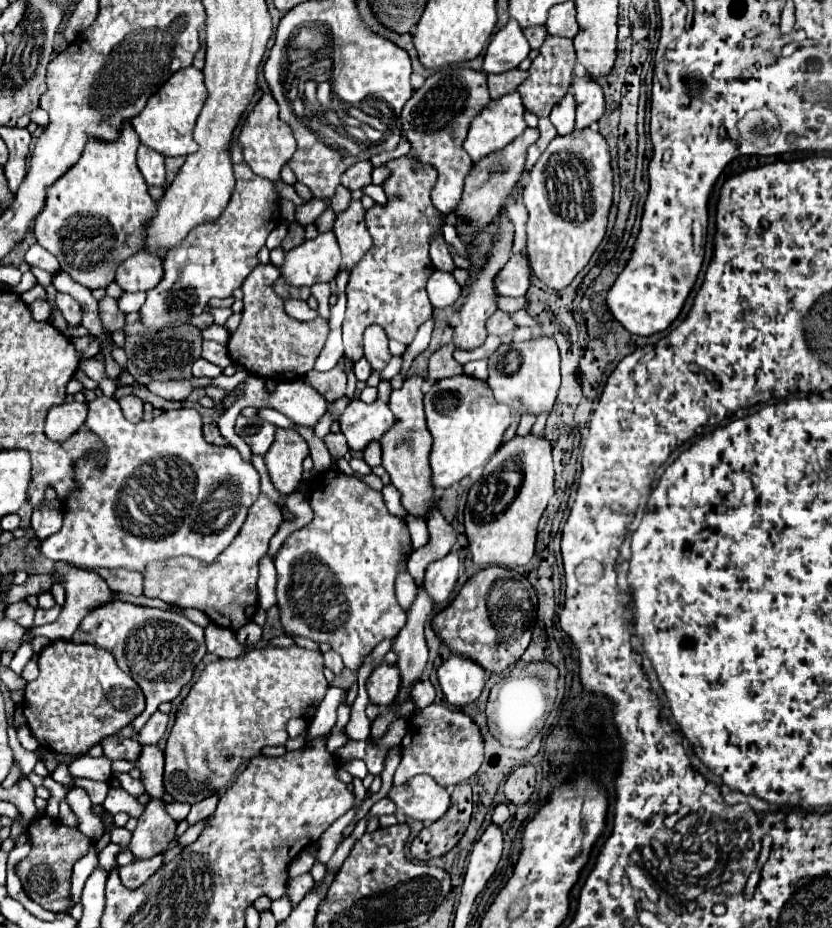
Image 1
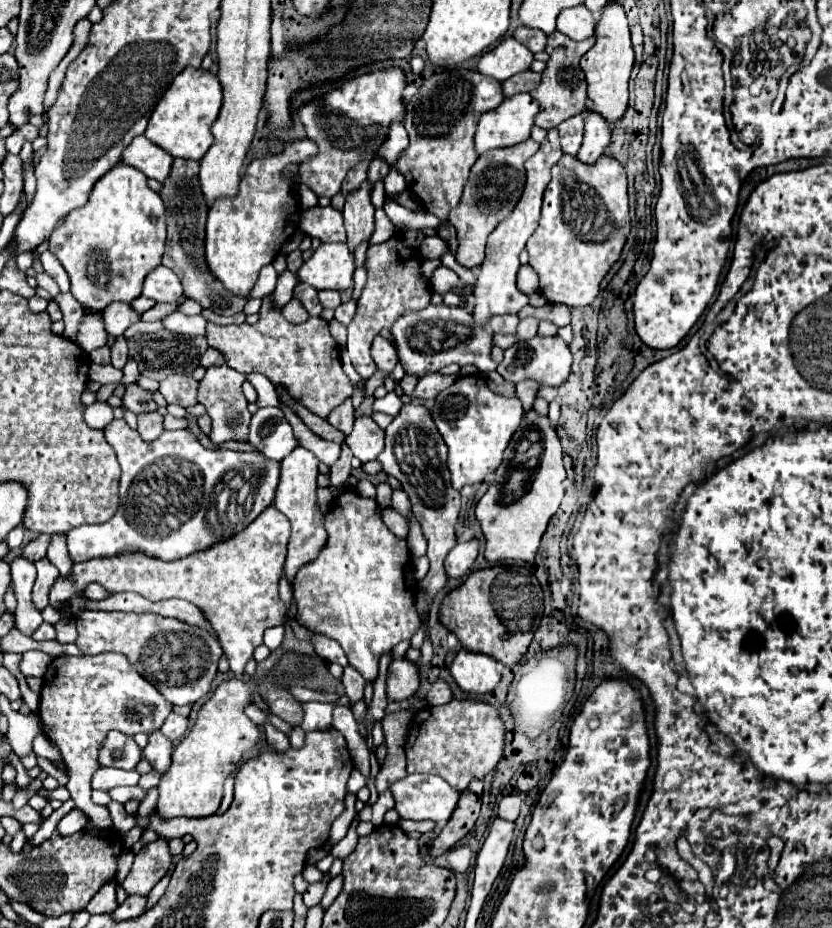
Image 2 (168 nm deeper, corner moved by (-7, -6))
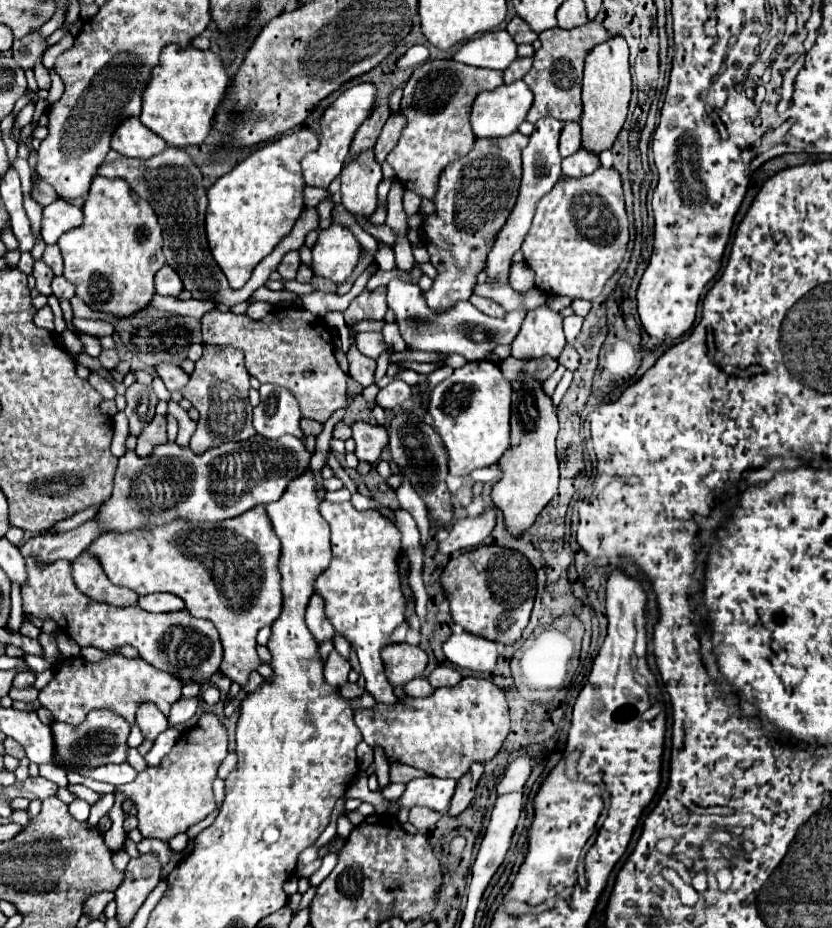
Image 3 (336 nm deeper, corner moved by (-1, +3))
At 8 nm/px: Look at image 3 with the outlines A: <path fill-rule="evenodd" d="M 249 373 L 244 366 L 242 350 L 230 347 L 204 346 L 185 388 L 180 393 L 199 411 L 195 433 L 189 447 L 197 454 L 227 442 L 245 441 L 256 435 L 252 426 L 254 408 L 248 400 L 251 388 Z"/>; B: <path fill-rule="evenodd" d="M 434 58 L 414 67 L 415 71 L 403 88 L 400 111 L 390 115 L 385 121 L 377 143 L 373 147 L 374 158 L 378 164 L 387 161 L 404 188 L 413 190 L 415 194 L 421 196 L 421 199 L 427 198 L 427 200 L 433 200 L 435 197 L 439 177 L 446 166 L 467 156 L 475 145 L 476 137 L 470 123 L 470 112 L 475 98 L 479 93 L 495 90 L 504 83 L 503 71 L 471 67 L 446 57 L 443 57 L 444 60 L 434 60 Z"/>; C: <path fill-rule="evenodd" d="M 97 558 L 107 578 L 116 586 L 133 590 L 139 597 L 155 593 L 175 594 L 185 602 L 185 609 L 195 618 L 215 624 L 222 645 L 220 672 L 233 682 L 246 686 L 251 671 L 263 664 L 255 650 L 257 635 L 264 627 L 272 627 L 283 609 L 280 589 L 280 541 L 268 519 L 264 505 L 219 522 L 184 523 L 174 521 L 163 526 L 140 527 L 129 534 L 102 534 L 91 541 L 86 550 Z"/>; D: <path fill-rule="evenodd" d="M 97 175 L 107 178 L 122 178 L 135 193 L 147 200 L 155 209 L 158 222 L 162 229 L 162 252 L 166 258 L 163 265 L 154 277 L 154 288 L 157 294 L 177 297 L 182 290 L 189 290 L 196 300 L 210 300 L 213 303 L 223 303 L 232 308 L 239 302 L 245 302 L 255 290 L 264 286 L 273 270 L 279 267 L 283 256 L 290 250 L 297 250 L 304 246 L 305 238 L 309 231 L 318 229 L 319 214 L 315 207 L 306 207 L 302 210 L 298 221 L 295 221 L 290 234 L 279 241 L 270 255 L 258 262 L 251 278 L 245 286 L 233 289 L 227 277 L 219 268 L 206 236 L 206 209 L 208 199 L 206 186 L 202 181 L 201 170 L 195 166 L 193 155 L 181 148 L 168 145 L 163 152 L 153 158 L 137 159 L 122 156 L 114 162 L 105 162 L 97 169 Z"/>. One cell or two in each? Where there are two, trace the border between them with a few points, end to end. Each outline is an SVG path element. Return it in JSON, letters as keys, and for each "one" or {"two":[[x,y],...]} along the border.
{"A":"one","B":{"two":[[399,112],[405,119],[405,122],[398,135],[398,140],[385,157],[386,160]]},"C":"one","D":{"two":[[166,265],[176,273],[184,288]]}}

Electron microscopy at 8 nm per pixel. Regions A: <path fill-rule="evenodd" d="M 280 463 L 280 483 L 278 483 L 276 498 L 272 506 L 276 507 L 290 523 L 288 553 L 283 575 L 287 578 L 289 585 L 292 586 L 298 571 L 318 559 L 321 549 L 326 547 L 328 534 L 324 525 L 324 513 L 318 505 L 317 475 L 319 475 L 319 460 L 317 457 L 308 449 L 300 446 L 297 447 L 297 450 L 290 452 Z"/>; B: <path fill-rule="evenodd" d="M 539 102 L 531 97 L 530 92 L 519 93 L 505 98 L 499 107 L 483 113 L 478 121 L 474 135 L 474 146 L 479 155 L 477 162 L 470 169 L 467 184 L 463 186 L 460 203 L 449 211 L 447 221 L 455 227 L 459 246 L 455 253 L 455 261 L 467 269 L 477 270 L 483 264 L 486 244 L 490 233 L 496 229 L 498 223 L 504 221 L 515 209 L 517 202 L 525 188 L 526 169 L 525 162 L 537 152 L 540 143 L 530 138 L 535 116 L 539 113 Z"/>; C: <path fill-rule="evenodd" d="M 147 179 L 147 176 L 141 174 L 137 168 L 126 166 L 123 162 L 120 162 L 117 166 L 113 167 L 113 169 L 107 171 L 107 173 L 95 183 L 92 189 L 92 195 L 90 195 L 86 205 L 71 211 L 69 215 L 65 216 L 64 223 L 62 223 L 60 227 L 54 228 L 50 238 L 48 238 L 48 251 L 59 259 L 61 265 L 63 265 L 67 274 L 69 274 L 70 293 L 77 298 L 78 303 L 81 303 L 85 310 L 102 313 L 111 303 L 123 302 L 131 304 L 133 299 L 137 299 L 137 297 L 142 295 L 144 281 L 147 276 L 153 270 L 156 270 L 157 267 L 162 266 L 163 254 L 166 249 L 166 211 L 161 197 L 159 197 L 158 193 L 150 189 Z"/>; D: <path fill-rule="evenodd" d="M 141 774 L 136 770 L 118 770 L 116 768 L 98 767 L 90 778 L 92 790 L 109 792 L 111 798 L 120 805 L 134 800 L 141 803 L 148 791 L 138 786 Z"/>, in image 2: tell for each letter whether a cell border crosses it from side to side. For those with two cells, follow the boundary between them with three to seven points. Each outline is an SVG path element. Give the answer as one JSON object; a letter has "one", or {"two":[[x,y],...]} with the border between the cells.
{"A":"one","B":{"two":[[529,138],[515,145],[485,151],[479,156]]},"C":"one","D":{"two":[[137,786],[114,786],[108,791]]}}

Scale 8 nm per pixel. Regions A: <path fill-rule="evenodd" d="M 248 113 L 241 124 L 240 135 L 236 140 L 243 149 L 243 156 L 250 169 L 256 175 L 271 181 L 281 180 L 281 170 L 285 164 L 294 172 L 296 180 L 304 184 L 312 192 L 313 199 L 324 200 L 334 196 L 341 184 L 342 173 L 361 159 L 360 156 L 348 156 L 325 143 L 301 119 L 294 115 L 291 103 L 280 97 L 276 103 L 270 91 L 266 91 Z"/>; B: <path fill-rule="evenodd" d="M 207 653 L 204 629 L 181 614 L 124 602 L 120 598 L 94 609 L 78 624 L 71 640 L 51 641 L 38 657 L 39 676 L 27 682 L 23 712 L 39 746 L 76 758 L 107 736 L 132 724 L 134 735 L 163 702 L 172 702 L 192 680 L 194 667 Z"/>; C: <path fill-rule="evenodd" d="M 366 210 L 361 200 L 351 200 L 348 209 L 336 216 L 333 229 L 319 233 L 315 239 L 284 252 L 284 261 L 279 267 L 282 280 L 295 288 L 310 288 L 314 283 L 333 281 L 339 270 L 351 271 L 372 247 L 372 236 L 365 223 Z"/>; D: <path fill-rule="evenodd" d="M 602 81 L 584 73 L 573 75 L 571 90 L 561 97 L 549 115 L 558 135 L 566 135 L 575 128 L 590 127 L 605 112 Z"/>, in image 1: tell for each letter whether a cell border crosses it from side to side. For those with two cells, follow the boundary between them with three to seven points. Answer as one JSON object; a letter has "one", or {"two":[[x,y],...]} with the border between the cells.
{"A":{"two":[[278,103],[279,118],[291,129],[296,142],[295,151],[287,163]]},"B":{"two":[[71,640],[108,651],[115,663],[138,685],[144,706],[132,723]]},"C":{"two":[[332,230],[340,251],[341,268]]},"D":{"two":[[571,90],[575,101],[575,127]]}}

